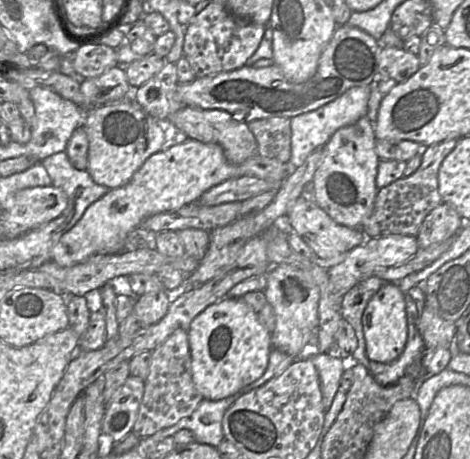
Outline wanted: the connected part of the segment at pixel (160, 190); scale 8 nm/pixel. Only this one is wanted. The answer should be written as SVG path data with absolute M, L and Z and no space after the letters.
M191 138L181 144L166 146L151 155L128 183L110 189L92 203L76 225L63 234L52 248L51 260L61 267L70 267L95 254L120 253L127 236L151 215L176 210L197 201L204 192L231 178L255 176L284 181L296 169L289 161L282 163L259 153L241 164L233 164L226 159L219 144Z

